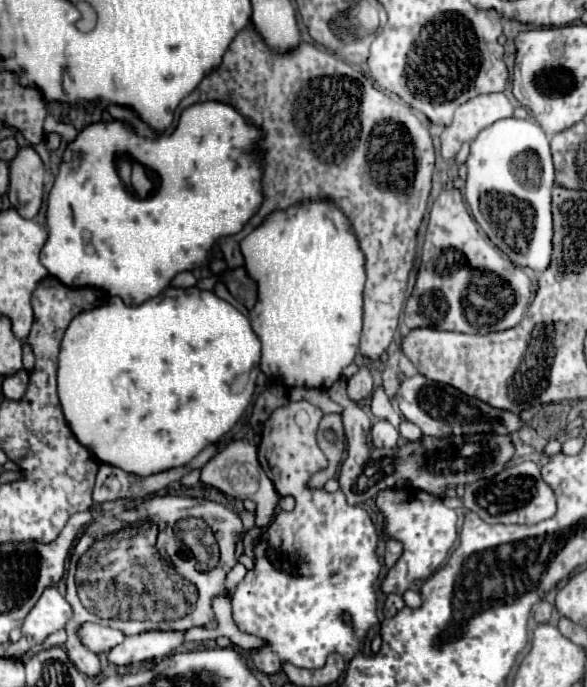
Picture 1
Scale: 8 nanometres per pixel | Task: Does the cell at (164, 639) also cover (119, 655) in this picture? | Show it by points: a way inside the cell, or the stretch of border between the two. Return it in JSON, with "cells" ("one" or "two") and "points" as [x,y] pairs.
{"cells":"one","points":[[141,643]]}

